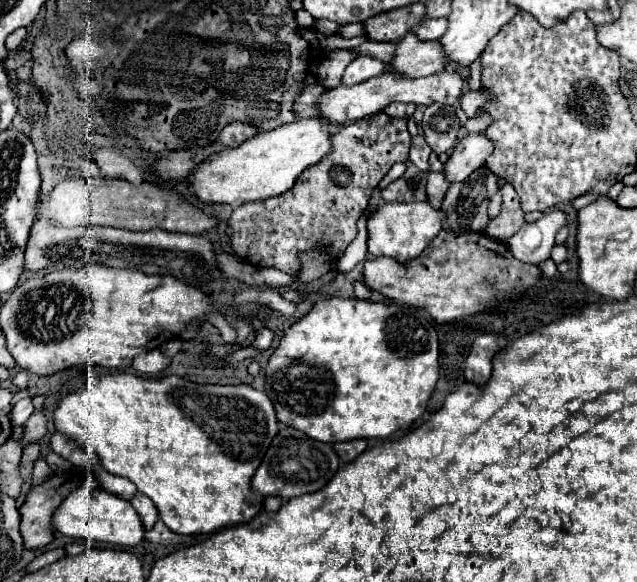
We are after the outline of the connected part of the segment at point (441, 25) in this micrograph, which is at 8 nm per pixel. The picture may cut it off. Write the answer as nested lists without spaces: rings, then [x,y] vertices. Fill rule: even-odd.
[[[425,19],[417,29],[417,37],[423,41],[435,41],[441,39],[445,31],[447,31],[447,19]]]

